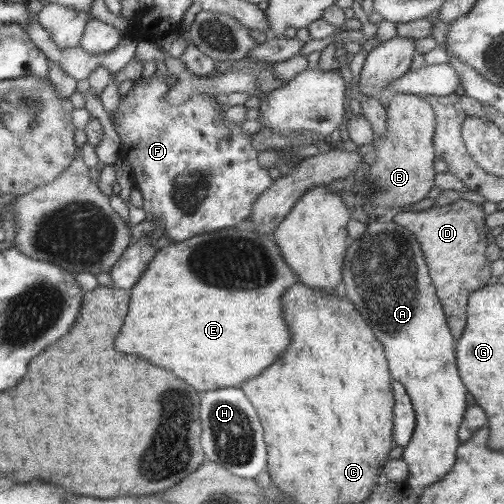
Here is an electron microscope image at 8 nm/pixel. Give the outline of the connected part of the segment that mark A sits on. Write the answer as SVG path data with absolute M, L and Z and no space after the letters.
M372 219L366 222L365 230L361 233L361 236L348 242L348 245L346 246L343 257L343 266L341 266L341 287L339 289L345 299L355 301L357 308L359 308L359 311L361 312L361 316L365 316L365 320L369 322L369 328L373 330L373 336L375 336L375 338L383 344L383 348L385 348L384 355L388 362L388 371L391 380L401 384L406 390L407 397L410 399L410 404L414 410L415 426L412 437L408 444L403 447L400 458L405 461L408 468L408 476L405 481L415 492L421 492L423 487L428 487L429 484L433 484L436 480L439 480L440 477L446 472L449 472L449 468L453 466L453 462L455 462L455 451L459 444L456 432L462 421L465 409L467 409L467 404L465 404L465 393L467 392L467 389L464 387L464 384L461 384L461 379L459 378L455 362L453 344L455 340L452 338L448 330L445 320L446 316L444 315L437 296L435 296L435 288L431 286L431 280L429 280L429 276L427 276L427 266L419 246L420 244L417 244L417 240L415 240L413 234L409 234L405 227L399 226L391 221L378 222Z

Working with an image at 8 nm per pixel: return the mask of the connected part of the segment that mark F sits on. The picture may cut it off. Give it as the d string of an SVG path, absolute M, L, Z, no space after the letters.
M154 72L151 77L147 79L139 78L137 82L134 82L129 93L120 99L119 105L117 107L117 112L114 114L114 118L111 115L109 119L114 124L114 130L120 139L120 156L124 158L127 163L130 164L131 176L134 182L134 186L142 196L142 209L147 216L150 216L155 223L161 225L163 232L168 236L169 242L177 243L183 240L187 240L196 234L203 234L209 231L218 231L221 229L226 229L235 227L237 222L241 220L246 220L251 212L252 202L256 200L257 196L261 194L271 183L272 180L267 175L267 169L265 167L259 166L257 163L257 151L251 147L250 142L252 140L251 135L243 133L241 127L235 123L231 123L226 120L216 120L220 117L223 112L223 108L218 106L214 102L214 96L207 96L206 94L194 94L189 97L183 104L179 106L172 106L172 104L166 104L164 101L165 93L170 87L170 84L165 82L165 77Z

